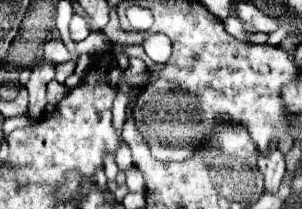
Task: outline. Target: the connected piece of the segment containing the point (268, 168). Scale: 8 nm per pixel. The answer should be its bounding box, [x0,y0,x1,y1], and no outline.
[259,148,285,192]

